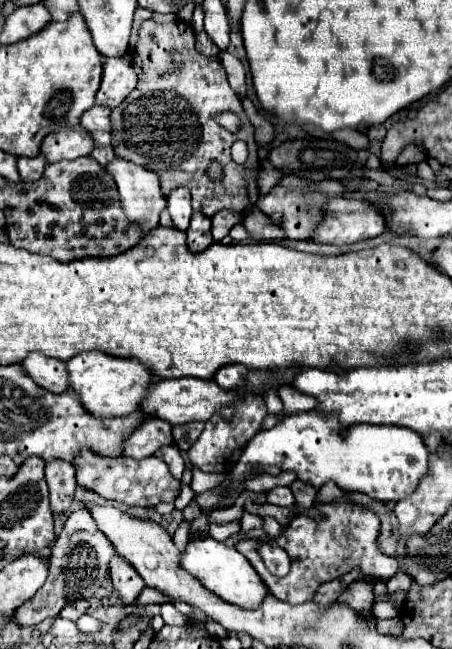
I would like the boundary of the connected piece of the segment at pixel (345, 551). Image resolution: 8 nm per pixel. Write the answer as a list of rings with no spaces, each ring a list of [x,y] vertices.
[[[339,498],[329,504],[321,504],[315,500],[315,506],[321,510],[325,520],[315,522],[307,516],[297,516],[293,522],[285,528],[279,540],[271,540],[273,544],[281,546],[289,558],[291,558],[291,572],[283,578],[275,578],[265,570],[263,560],[257,554],[257,542],[251,538],[239,540],[235,548],[251,562],[251,566],[257,570],[269,592],[287,604],[303,604],[307,600],[313,600],[317,588],[325,582],[331,582],[335,578],[341,578],[353,566],[359,566],[367,578],[379,578],[379,580],[389,580],[399,564],[395,556],[385,556],[377,548],[377,536],[379,536],[379,518],[367,510],[351,504],[347,498]]]

